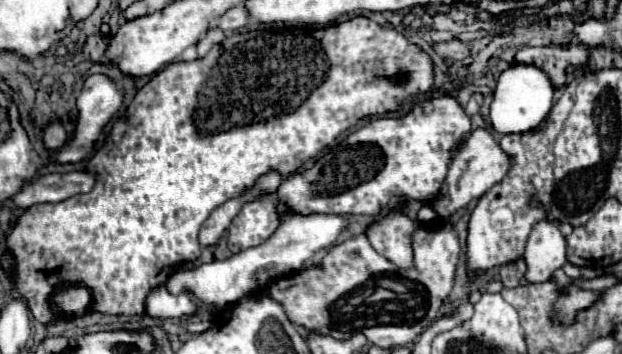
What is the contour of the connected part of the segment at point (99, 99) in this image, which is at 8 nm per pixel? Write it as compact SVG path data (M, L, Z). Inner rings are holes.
M107 75L87 77L76 100L79 115L76 121L75 137L71 141L67 141L67 145L61 151L57 151L57 161L75 163L75 161L89 157L93 151L93 145L97 143L97 139L103 131L103 127L115 117L115 113L121 109L121 105L123 105L123 91L117 87L117 83L113 79L109 79Z

